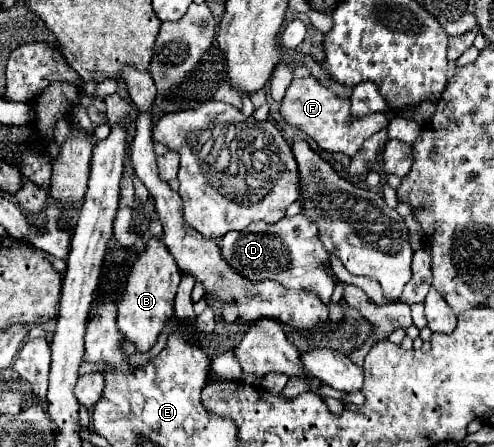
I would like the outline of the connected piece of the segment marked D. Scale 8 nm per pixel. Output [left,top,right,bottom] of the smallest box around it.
[220,215,334,303]

